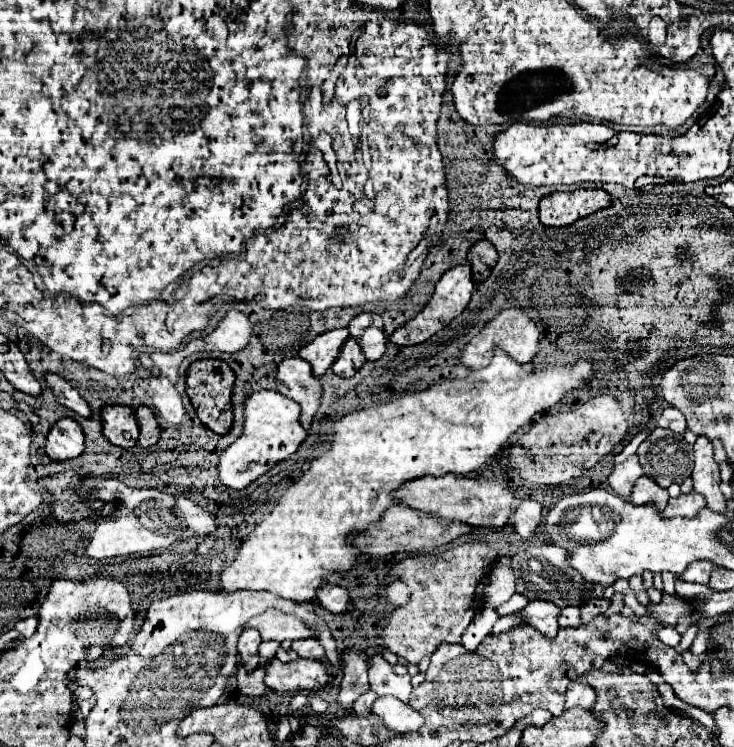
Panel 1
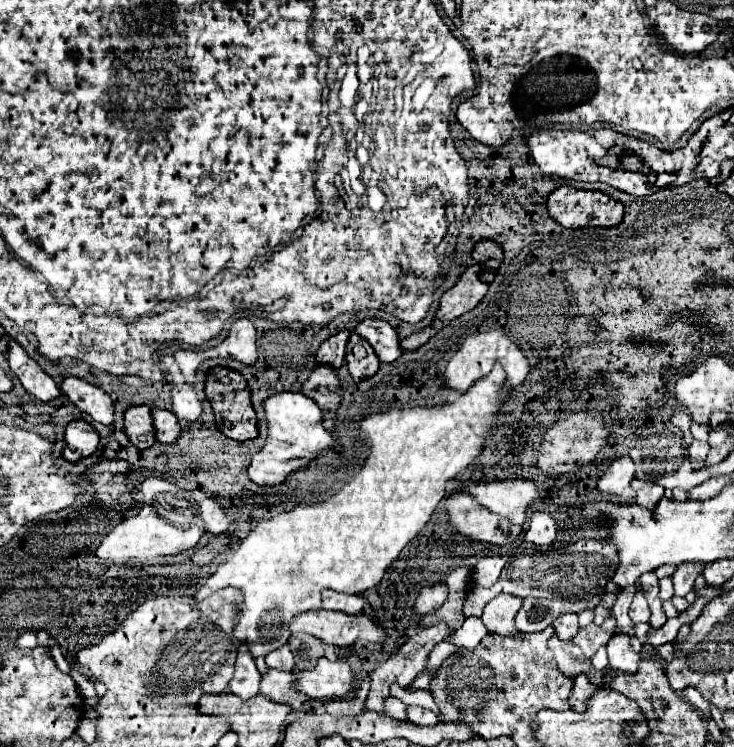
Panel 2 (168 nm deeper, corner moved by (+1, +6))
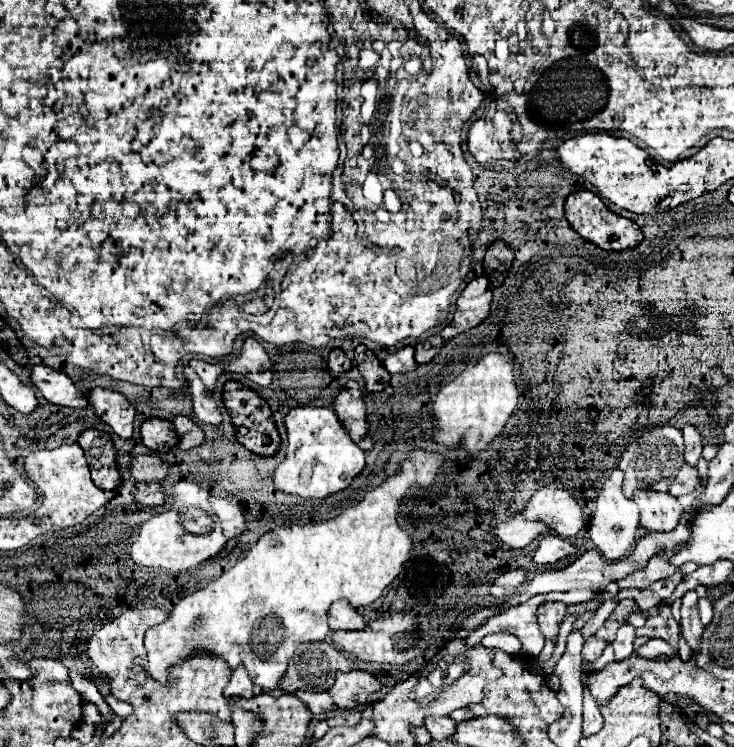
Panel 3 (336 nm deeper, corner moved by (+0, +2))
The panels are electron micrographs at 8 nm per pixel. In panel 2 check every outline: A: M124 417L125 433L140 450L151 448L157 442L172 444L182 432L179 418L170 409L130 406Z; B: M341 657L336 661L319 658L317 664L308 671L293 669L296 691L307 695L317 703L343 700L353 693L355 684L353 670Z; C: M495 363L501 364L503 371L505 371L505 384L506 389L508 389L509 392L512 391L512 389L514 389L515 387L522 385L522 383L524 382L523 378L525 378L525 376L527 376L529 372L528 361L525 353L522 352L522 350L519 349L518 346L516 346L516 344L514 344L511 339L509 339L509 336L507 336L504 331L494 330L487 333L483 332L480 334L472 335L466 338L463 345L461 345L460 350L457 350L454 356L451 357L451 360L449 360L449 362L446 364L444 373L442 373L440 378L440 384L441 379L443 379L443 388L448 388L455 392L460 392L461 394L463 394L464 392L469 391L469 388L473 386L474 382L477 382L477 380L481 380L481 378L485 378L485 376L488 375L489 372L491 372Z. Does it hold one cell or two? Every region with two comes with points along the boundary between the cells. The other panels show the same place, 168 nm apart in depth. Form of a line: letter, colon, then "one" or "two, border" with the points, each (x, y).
A: two, border (152, 409), (151, 417), (157, 441)
B: one
C: one

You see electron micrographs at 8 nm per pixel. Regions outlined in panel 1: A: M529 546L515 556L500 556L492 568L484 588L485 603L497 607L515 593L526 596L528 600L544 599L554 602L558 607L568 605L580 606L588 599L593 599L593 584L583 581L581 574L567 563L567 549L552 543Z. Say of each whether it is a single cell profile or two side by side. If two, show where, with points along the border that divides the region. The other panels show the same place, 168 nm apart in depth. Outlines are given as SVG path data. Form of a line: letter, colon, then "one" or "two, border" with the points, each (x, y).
A: two, border (513, 556), (511, 558), (511, 568), (515, 576), (515, 592)

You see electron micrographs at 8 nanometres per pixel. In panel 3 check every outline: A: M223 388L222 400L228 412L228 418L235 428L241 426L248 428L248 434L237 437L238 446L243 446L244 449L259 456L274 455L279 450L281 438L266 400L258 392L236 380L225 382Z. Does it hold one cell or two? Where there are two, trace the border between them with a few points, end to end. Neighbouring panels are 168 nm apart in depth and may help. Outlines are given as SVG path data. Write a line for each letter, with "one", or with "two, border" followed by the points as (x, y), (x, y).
A: one

